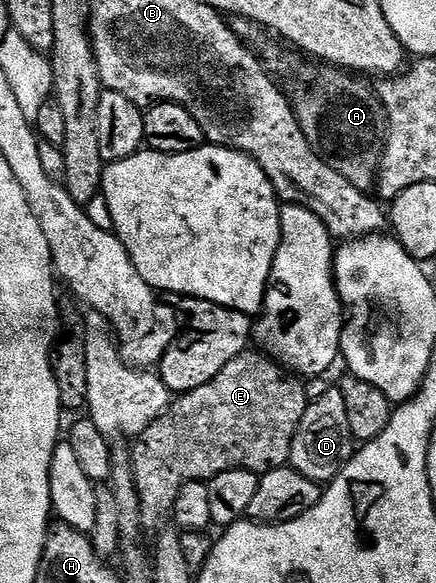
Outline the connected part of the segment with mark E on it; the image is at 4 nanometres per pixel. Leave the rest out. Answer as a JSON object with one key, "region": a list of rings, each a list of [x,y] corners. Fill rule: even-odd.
{"region":[[[258,351],[242,352],[229,362],[205,386],[176,395],[168,403],[167,411],[161,413],[130,445],[131,469],[135,489],[139,491],[142,511],[163,512],[172,507],[181,490],[189,482],[212,480],[225,470],[244,468],[260,474],[282,468],[291,459],[293,434],[305,414],[309,401],[302,383],[282,364],[275,363],[270,356]]]}

